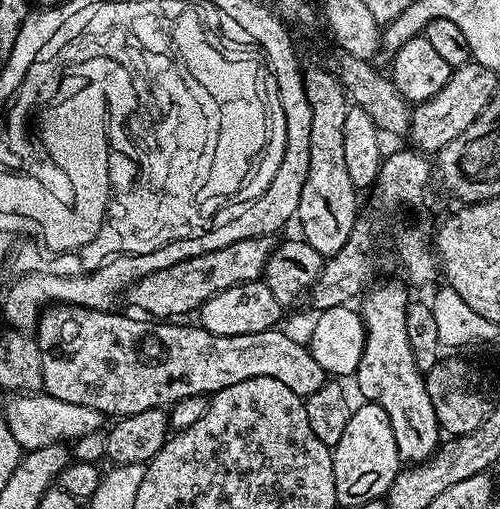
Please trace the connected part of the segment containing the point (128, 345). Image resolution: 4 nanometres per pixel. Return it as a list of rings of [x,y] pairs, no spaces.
[[[73,303],[52,305],[43,312],[35,324],[34,334],[42,353],[42,377],[47,394],[58,397],[58,401],[90,405],[90,409],[98,409],[105,417],[123,417],[143,413],[151,407],[168,409],[186,397],[211,396],[223,387],[254,377],[274,377],[302,397],[322,389],[326,381],[326,372],[314,361],[311,350],[283,335],[280,329],[245,335],[211,335],[199,325],[179,327],[176,321],[153,321],[148,317],[131,319],[116,313],[112,309],[95,311],[92,307],[76,307]]]

